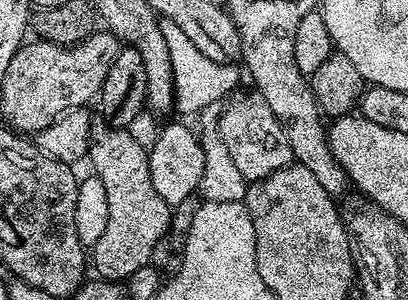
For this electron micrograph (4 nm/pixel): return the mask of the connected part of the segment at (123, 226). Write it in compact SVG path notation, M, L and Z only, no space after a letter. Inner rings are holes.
M99 126L92 131L90 143L89 163L95 167L92 169L94 175L99 177L101 186L105 186L105 198L109 198L109 223L105 226L105 234L101 234L93 246L95 268L102 279L116 282L126 281L137 270L141 270L141 266L152 263L153 250L168 235L173 209L154 189L148 149L142 148L138 138L131 134L126 128Z

